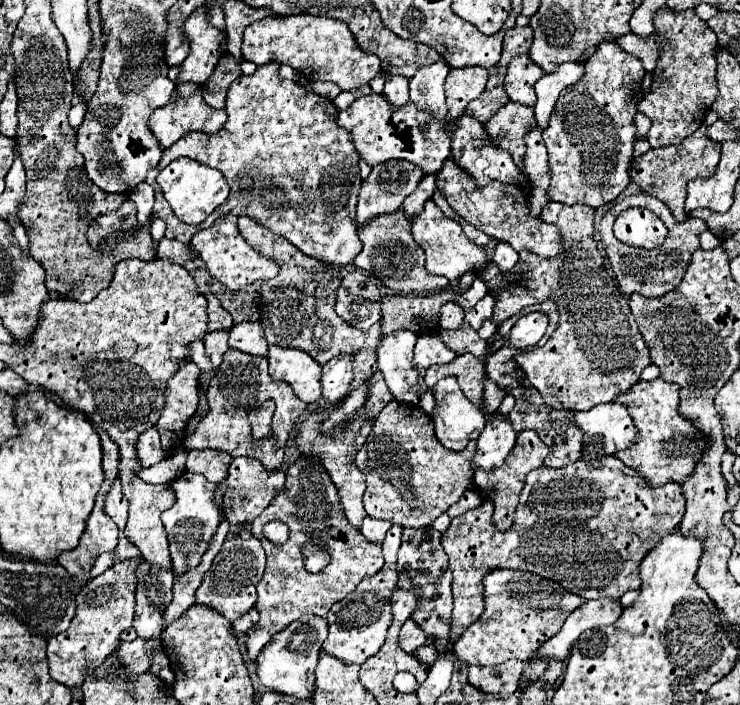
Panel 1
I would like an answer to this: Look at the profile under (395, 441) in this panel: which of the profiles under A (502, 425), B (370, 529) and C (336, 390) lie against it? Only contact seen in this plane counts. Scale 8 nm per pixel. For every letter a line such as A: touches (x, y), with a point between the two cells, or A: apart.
A: touches (473, 454)
B: touches (380, 518)
C: apart

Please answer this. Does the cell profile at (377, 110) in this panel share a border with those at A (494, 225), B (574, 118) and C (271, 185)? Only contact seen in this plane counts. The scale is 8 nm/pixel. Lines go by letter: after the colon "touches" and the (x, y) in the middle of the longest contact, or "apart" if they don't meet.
A: touches (442, 165)
B: apart
C: touches (350, 135)

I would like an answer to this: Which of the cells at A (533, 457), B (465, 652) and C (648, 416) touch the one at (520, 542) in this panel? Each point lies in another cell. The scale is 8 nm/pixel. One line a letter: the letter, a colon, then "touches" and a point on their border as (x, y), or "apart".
A: touches (516, 507)
B: touches (516, 570)
C: touches (643, 476)

